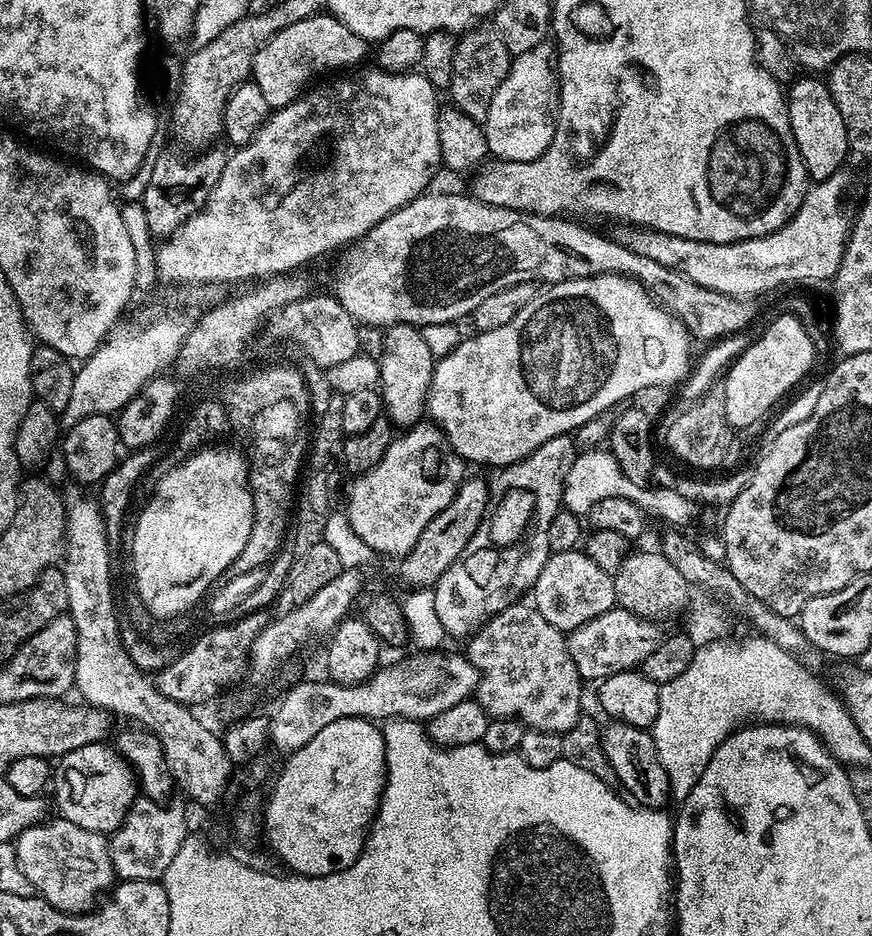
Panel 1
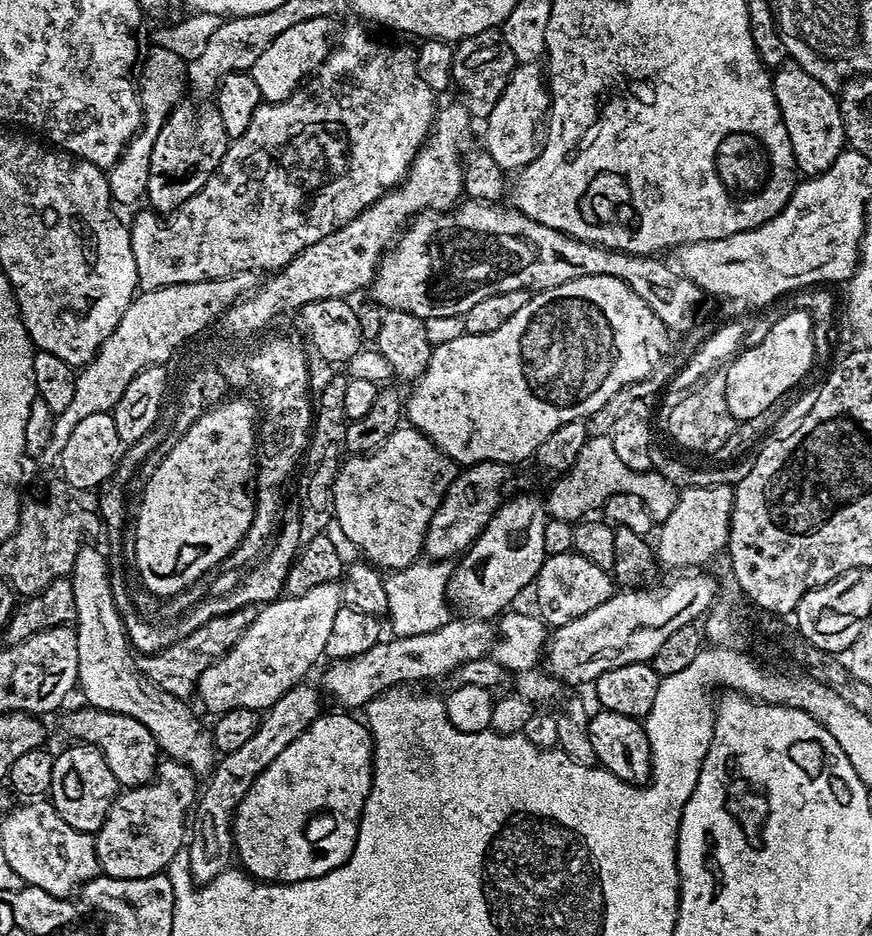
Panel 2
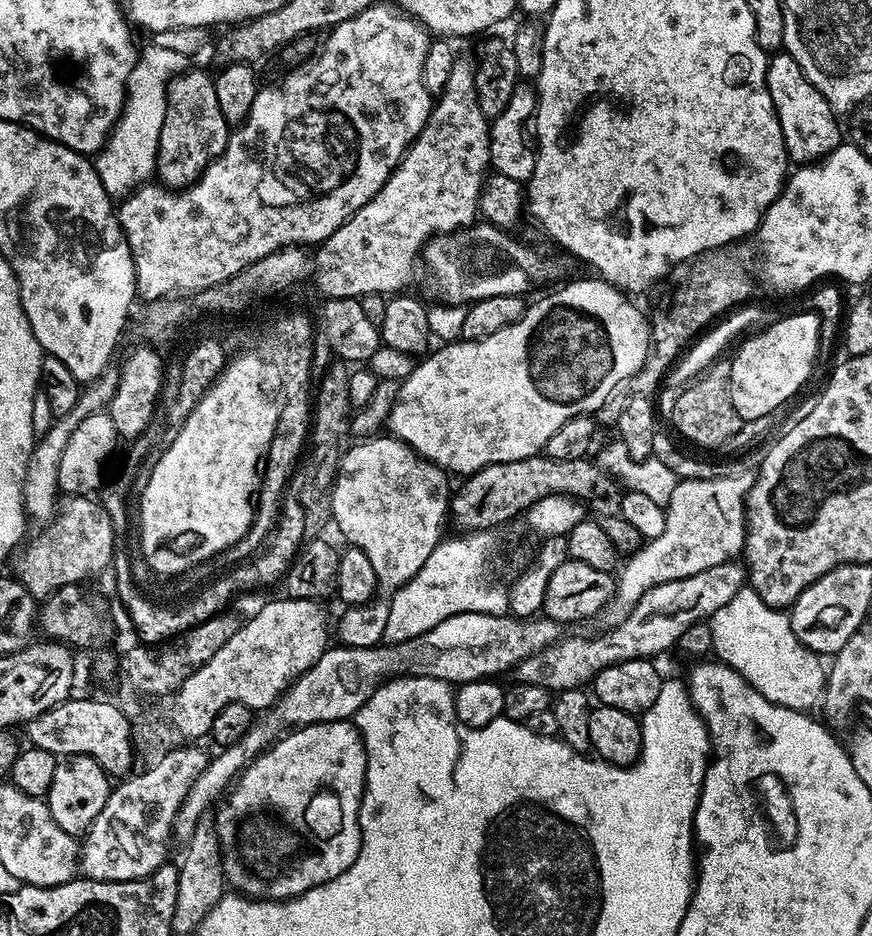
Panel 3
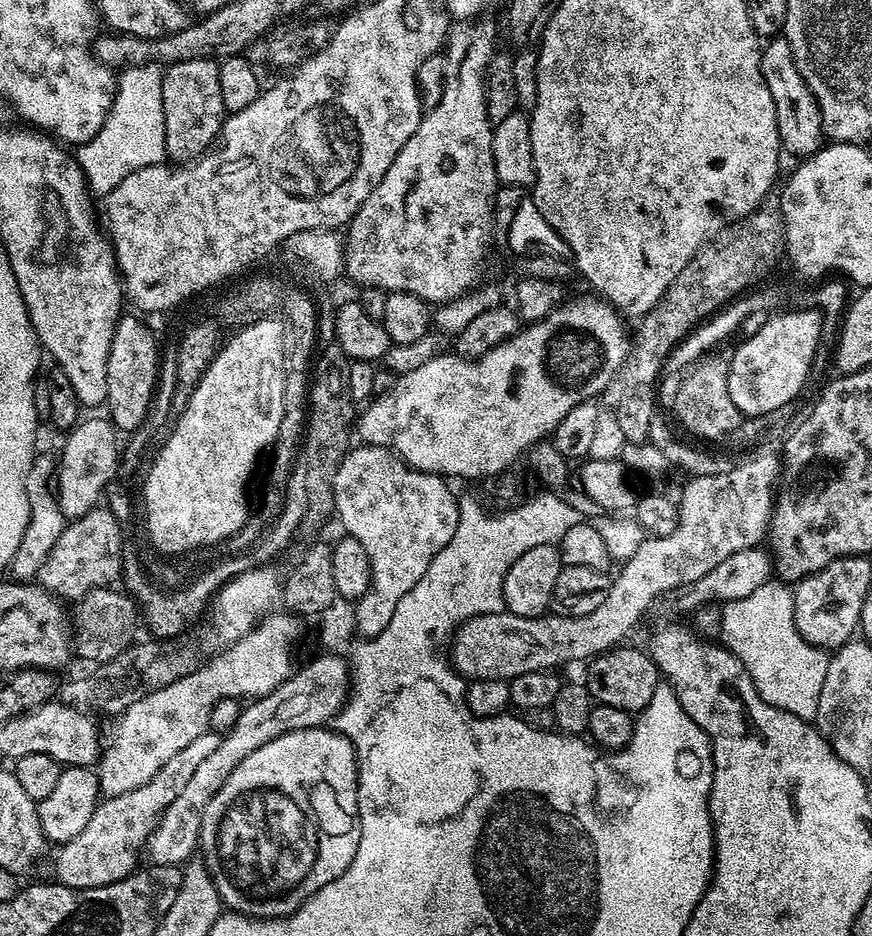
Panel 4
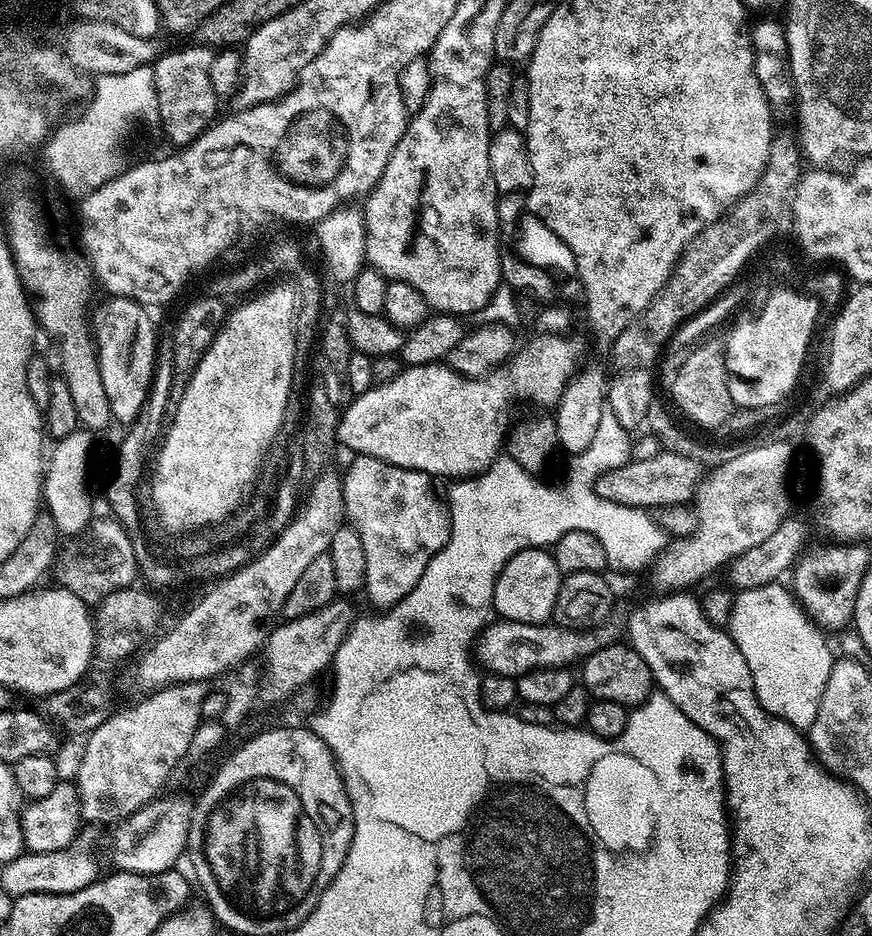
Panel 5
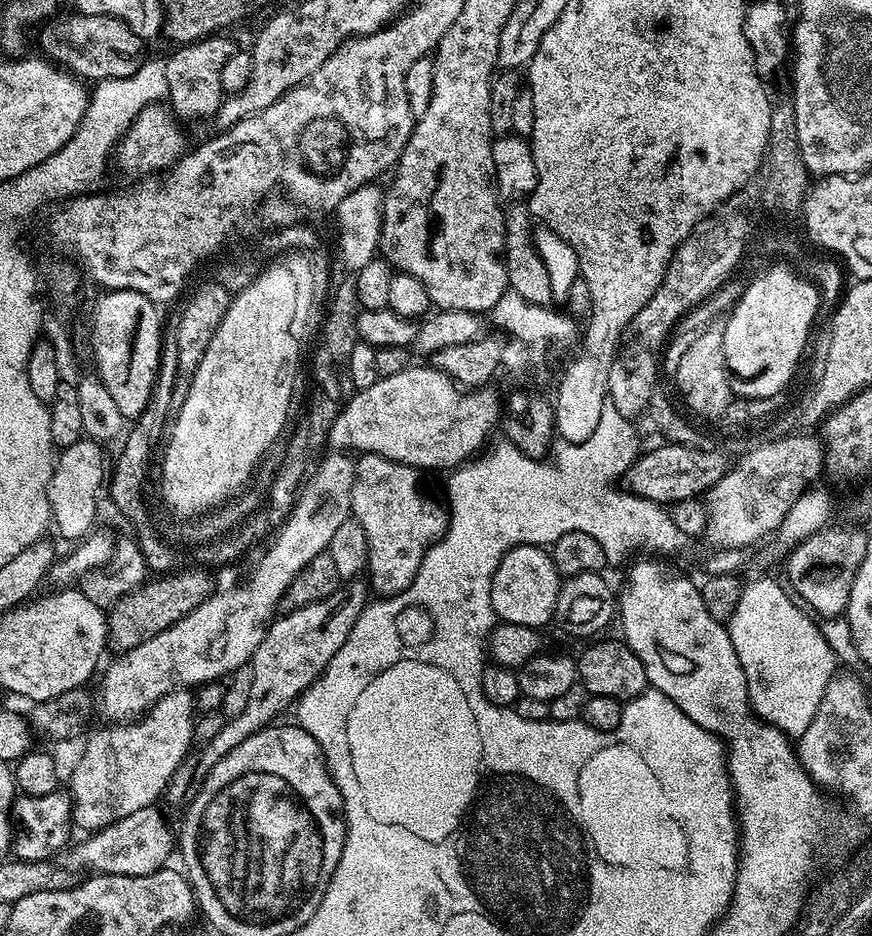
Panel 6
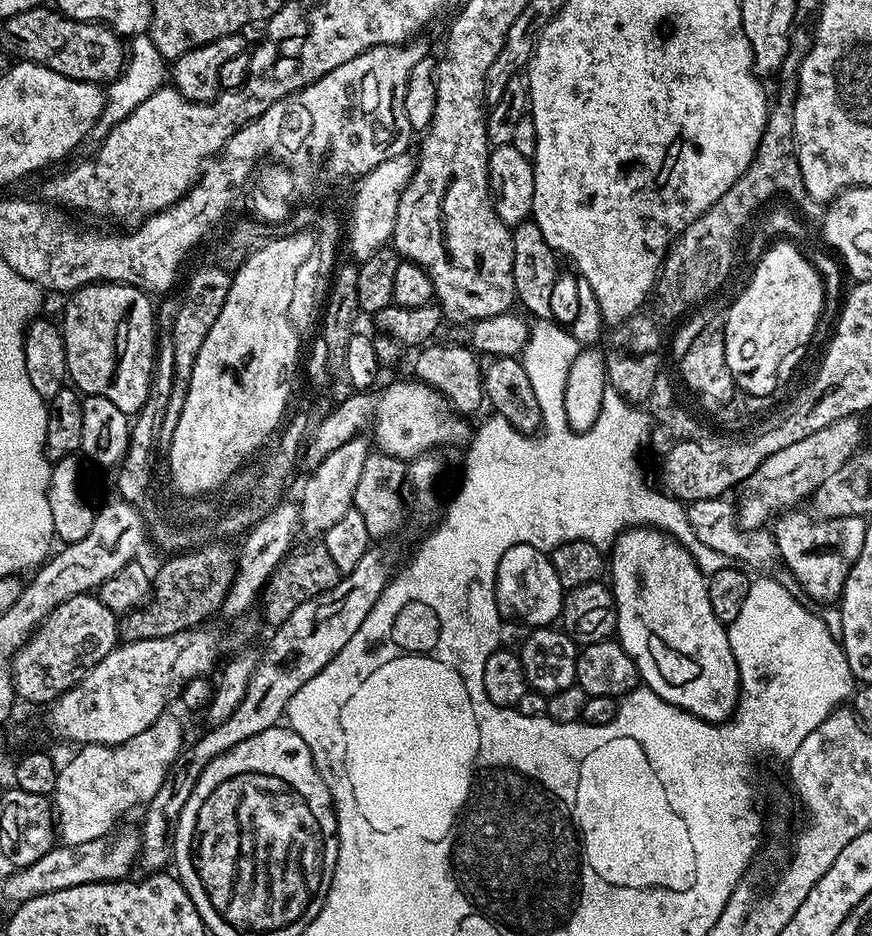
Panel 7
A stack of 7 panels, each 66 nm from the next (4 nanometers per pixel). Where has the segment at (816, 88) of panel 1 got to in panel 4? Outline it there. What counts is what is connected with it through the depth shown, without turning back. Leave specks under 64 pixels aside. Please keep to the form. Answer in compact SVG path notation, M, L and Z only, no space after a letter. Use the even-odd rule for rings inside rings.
M784 35L771 37L761 47L760 65L766 86L770 90L770 98L774 98L774 114L778 122L778 134L785 153L795 158L807 158L820 151L826 143L822 114L812 91L806 86L798 66L794 62L794 54L790 50L790 42Z

